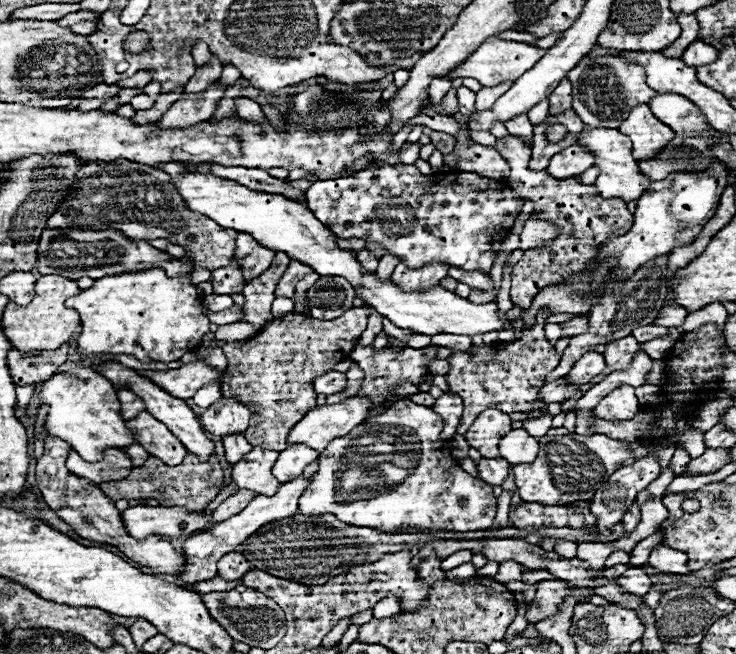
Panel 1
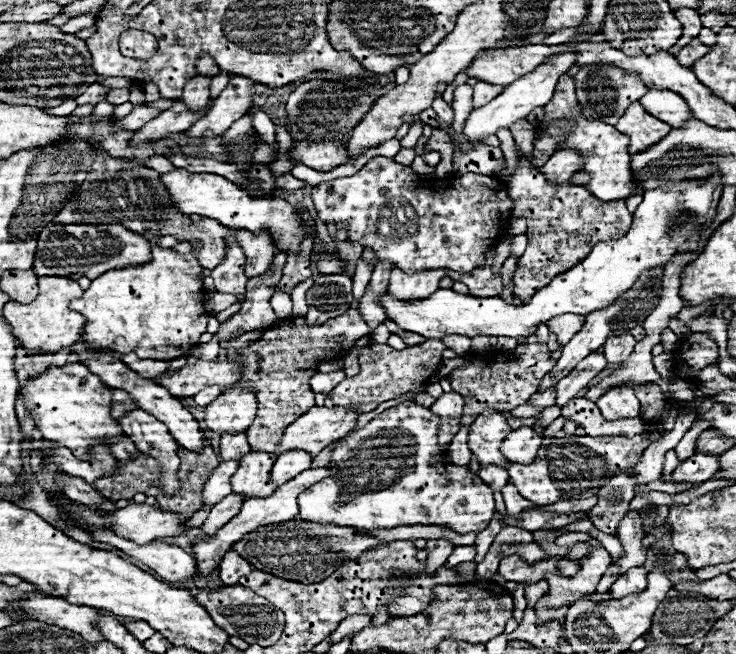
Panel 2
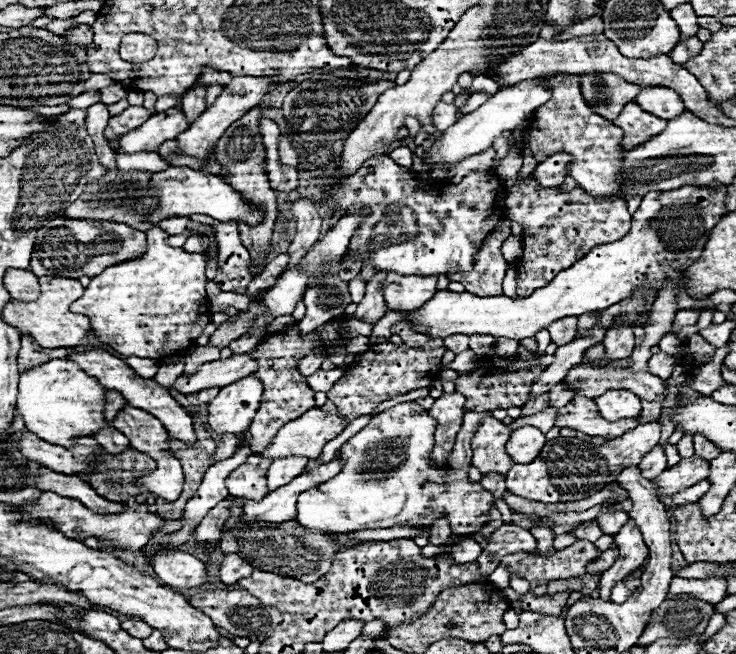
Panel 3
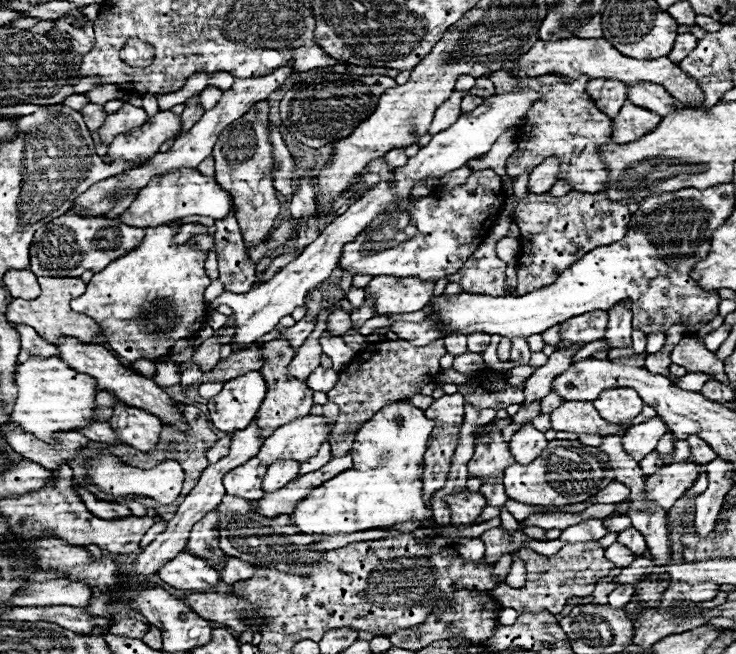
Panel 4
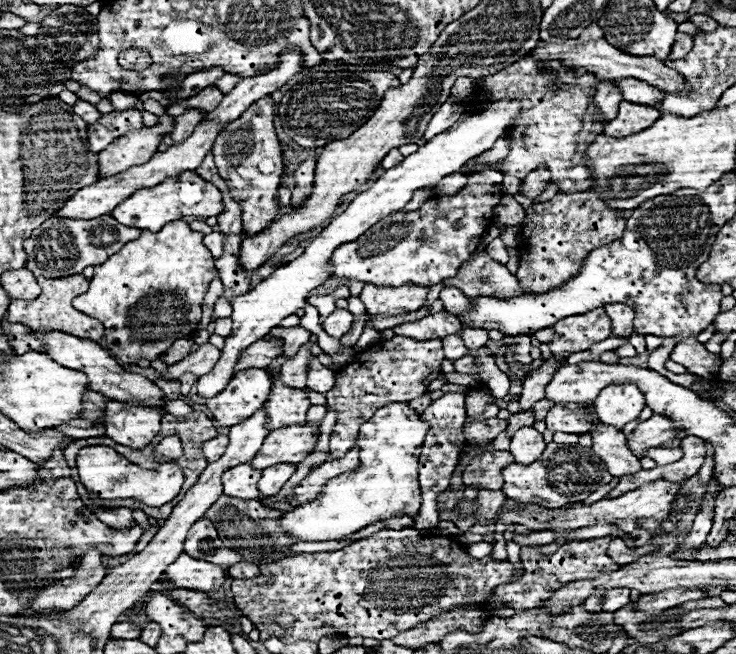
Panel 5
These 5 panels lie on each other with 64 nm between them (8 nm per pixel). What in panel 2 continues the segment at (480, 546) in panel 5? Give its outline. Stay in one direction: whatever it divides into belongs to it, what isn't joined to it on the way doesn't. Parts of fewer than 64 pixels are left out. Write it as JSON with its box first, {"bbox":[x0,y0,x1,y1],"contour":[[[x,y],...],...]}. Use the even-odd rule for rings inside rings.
{"bbox":[444,546,476,568],"contour":[[[456,546],[450,554],[450,558],[444,562],[446,568],[454,568],[462,562],[472,562],[476,556],[476,546]]]}

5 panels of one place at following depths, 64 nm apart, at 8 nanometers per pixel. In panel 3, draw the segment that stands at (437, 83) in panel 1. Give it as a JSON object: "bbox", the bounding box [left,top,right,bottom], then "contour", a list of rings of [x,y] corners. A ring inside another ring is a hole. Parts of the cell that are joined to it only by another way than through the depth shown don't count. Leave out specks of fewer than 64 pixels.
{"bbox":[433,102,456,130],"contour":[[[438,102],[433,111],[433,125],[436,130],[446,130],[456,122],[456,106],[454,104],[446,104],[446,102]]]}

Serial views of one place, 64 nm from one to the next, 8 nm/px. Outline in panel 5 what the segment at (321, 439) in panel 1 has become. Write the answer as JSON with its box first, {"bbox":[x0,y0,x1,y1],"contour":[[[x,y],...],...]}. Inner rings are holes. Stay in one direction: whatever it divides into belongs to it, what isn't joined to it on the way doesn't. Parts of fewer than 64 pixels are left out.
{"bbox":[252,424,320,468],"contour":[[[292,424],[278,430],[272,430],[254,456],[252,464],[256,468],[268,468],[270,464],[278,462],[294,462],[298,464],[308,454],[314,452],[316,442],[320,438],[320,428],[312,424]]]}

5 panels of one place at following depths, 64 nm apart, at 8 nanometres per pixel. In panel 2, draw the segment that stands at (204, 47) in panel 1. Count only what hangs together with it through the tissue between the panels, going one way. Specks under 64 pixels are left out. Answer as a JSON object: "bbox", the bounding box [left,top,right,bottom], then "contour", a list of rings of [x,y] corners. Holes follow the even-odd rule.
{"bbox":[196,54,220,76],"contour":[[[200,54],[200,56],[198,56],[196,70],[198,70],[200,74],[210,74],[210,76],[220,74],[220,68],[218,68],[216,62],[210,58],[210,54]]]}

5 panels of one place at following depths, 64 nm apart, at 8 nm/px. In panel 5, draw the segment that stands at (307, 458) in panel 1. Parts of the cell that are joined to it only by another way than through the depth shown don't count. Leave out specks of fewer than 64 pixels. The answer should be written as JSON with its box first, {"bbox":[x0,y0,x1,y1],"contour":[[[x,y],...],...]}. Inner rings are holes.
{"bbox":[258,462,296,496],"contour":[[[290,462],[274,464],[262,472],[262,478],[258,482],[258,490],[262,492],[262,496],[274,496],[290,480],[290,476],[294,472],[296,472],[296,464],[290,464]]]}

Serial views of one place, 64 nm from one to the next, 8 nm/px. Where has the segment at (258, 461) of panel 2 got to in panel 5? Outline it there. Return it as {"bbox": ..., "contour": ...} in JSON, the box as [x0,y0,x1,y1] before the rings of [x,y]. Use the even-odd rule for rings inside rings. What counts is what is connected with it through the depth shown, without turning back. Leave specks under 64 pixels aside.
{"bbox":[222,464,262,500],"contour":[[[240,464],[222,474],[224,494],[242,500],[258,500],[262,494],[258,492],[258,480],[262,478],[262,470],[252,468],[252,464]]]}

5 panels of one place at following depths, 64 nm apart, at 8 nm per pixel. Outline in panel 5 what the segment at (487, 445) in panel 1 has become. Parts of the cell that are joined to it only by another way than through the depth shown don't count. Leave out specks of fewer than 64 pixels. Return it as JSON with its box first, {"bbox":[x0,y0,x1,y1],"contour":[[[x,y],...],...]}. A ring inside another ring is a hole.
{"bbox":[464,444,514,490],"contour":[[[492,444],[482,446],[484,452],[482,456],[474,456],[470,464],[464,470],[464,484],[466,486],[476,486],[476,488],[490,488],[490,490],[500,490],[504,480],[502,480],[502,468],[514,462],[514,456],[506,450],[496,450]]]}

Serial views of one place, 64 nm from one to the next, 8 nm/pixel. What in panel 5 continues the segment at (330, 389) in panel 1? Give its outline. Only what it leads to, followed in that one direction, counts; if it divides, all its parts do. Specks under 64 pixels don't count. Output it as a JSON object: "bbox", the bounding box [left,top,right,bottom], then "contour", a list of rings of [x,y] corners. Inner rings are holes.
{"bbox":[308,358,336,392],"contour":[[[318,358],[312,360],[312,366],[308,370],[308,390],[314,390],[314,392],[328,392],[330,388],[334,388],[336,384],[336,372],[332,372],[330,368],[322,366],[318,362]]]}

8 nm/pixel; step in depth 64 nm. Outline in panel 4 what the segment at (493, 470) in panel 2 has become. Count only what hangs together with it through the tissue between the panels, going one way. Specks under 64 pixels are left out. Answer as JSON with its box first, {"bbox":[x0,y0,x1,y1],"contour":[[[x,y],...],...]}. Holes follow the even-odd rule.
{"bbox":[482,480,508,506],"contour":[[[498,480],[498,482],[484,482],[482,484],[482,492],[486,494],[486,500],[488,500],[488,506],[504,506],[508,502],[508,496],[504,492],[504,484]]]}

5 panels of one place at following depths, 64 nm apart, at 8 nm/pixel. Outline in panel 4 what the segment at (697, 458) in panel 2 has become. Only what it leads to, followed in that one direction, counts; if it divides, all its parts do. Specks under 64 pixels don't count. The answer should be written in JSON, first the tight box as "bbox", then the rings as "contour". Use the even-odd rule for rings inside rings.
{"bbox":[646,460,706,512],"contour":[[[682,460],[682,462],[672,462],[662,470],[664,472],[654,474],[646,480],[646,492],[648,500],[654,500],[668,512],[670,506],[696,482],[696,478],[702,472],[706,472],[706,466]]]}

